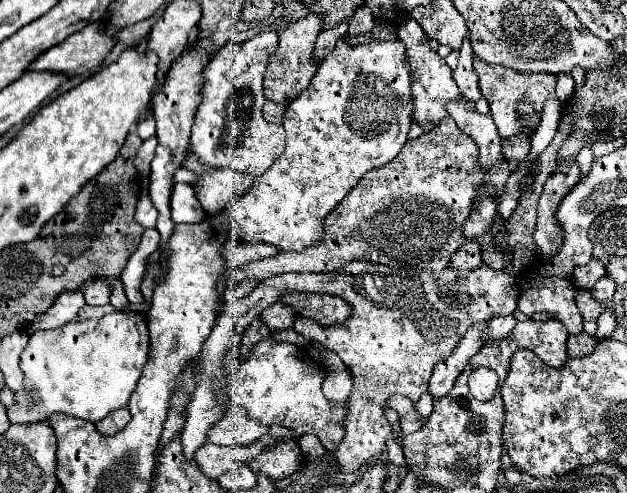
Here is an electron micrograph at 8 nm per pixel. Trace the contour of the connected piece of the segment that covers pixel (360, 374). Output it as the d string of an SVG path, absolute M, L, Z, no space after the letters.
M356 259L354 263L348 263L346 267L338 269L338 271L330 271L330 273L284 273L284 275L274 275L270 279L260 281L254 291L240 299L234 305L228 305L224 315L218 317L210 337L206 339L206 343L202 345L200 351L200 365L202 365L202 373L200 377L212 377L216 379L216 389L218 395L224 395L224 363L230 359L232 349L236 349L236 345L240 343L242 333L246 331L246 327L268 307L280 301L280 297L284 293L296 293L296 291L318 291L318 293L330 293L330 295L338 295L342 299L348 301L352 315L338 323L338 325L330 325L330 327L322 327L320 323L314 323L312 319L305 317L296 317L294 321L294 331L300 333L304 339L312 341L312 343L320 343L326 349L338 353L338 357L346 363L346 367L352 373L354 379L354 389L350 393L348 405L348 417L344 421L344 441L340 443L340 447L336 449L334 457L340 465L340 469L346 471L358 471L360 465L364 465L368 459L372 457L380 457L380 453L386 449L386 435L392 431L390 423L384 417L384 407L386 407L386 399L394 393L400 393L404 397L408 397L410 401L418 401L422 397L422 393L426 393L428 389L428 381L432 375L432 369L436 363L444 361L458 345L458 341L466 335L466 331L476 325L476 323L484 323L490 321L494 317L500 315L510 315L516 309L516 301L518 301L518 283L512 275L506 275L502 271L494 271L486 265L474 269L474 271L460 271L460 269L452 269L446 267L438 273L434 271L406 271L406 269L390 269L386 265L376 265L370 261L360 261Z

